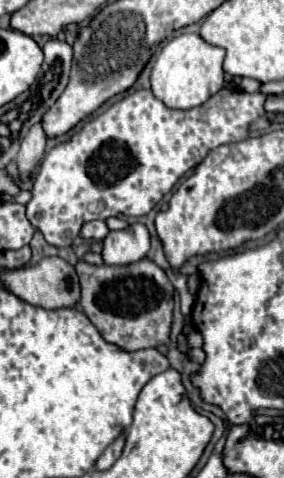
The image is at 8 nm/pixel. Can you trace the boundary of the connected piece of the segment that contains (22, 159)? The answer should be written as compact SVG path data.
M35 123L29 129L27 137L21 141L21 149L19 149L19 155L17 155L17 163L19 163L21 177L31 177L33 169L43 159L45 141L47 141L47 135L43 131L43 125L41 123Z

